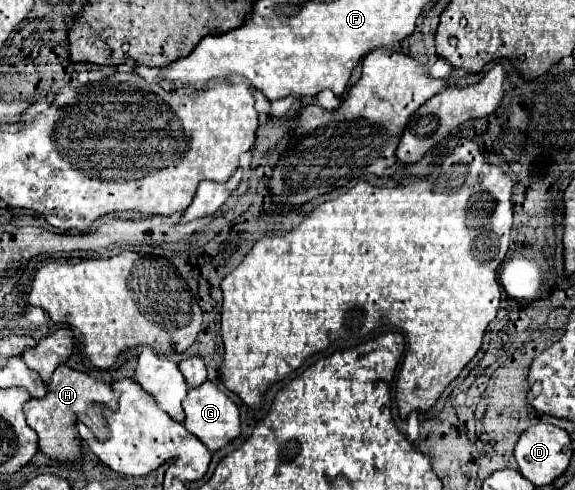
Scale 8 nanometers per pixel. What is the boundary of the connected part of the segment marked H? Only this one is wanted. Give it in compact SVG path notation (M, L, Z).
M58 366L52 374L50 382L46 384L46 396L40 400L30 398L28 404L24 404L24 412L28 418L30 428L36 430L40 438L40 450L48 454L54 460L76 460L82 452L78 446L78 430L76 420L86 413L86 410L100 410L98 402L106 404L108 408L116 410L118 396L110 390L110 386L102 380L94 380L82 372L70 370L68 366Z

